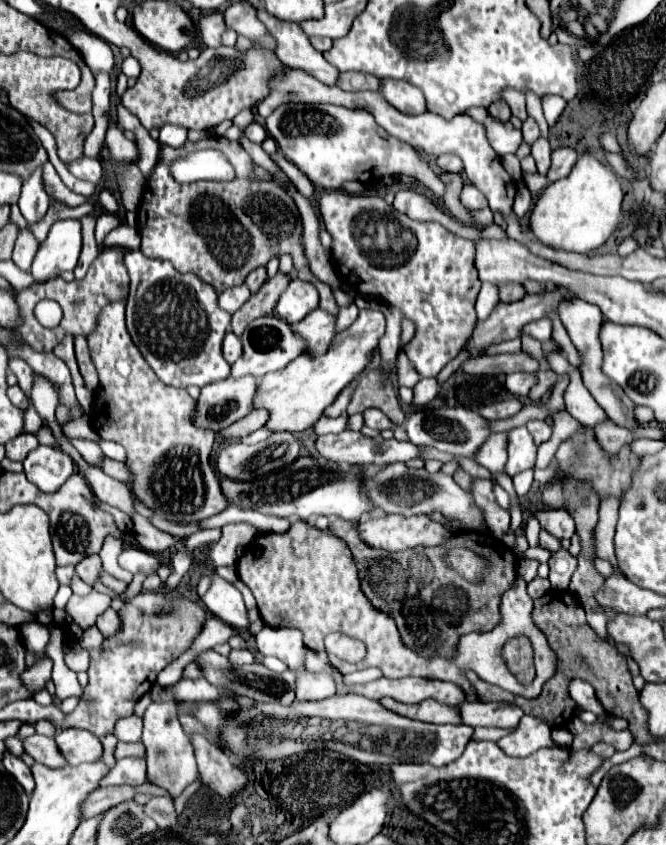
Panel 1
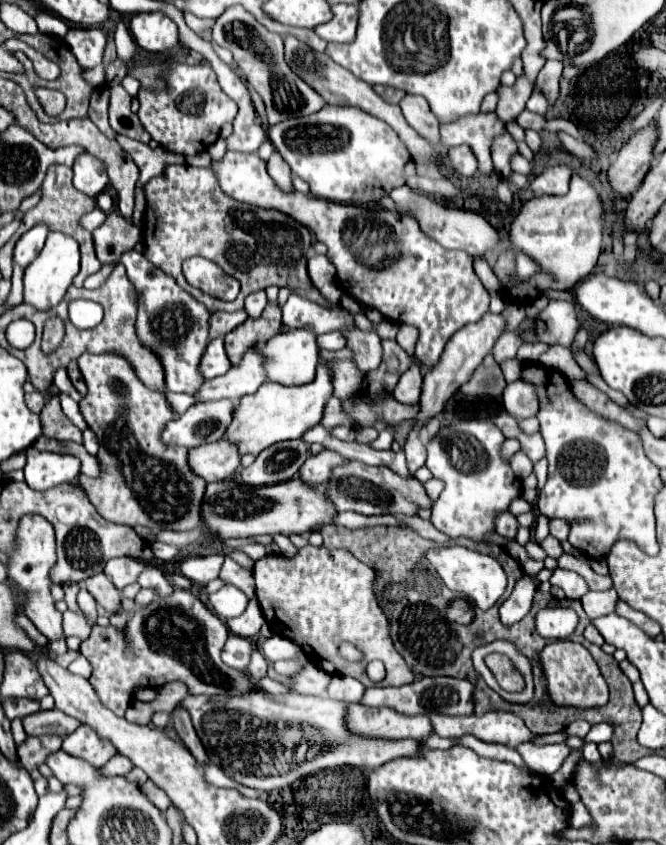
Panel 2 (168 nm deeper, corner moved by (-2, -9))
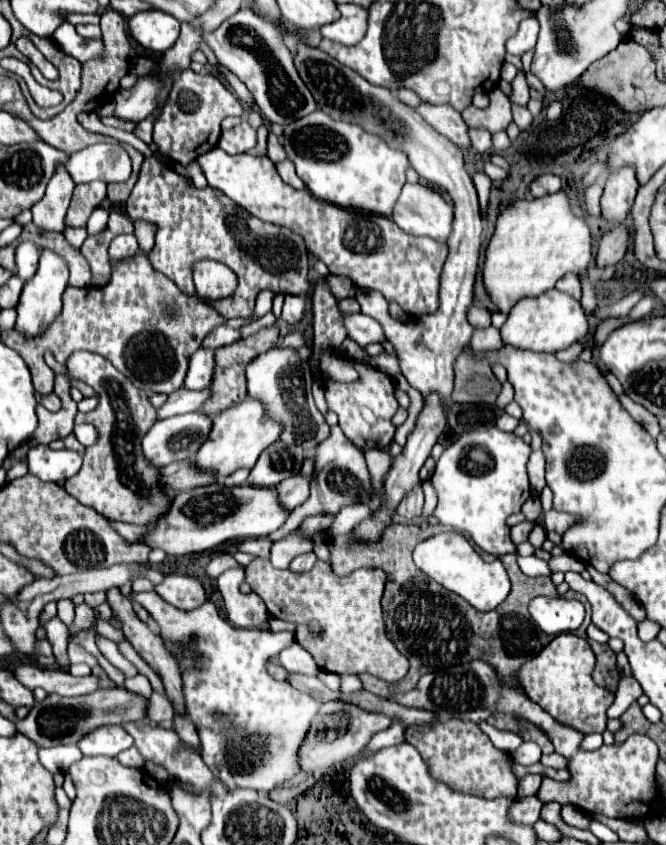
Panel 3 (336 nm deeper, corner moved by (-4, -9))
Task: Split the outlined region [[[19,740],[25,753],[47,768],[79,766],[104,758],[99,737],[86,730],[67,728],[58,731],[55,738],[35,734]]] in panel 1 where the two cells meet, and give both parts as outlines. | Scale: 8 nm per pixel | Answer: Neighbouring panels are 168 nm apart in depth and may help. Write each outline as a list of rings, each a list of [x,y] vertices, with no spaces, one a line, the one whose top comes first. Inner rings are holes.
[[[72,728],[60,730],[56,734],[55,741],[67,766],[79,766],[104,758],[99,737],[86,730]]]
[[[35,734],[26,738],[19,738],[26,754],[30,755],[36,763],[44,764],[47,768],[67,767],[65,760],[58,751],[55,738]]]

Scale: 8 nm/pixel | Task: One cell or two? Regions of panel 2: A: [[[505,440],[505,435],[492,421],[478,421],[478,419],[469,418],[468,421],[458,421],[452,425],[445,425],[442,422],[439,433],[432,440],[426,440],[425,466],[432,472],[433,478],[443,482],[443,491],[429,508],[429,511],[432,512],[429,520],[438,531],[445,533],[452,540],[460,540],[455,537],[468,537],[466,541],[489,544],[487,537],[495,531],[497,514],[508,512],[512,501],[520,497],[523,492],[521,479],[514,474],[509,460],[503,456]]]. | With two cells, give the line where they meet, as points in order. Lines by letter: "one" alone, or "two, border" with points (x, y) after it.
A: one

